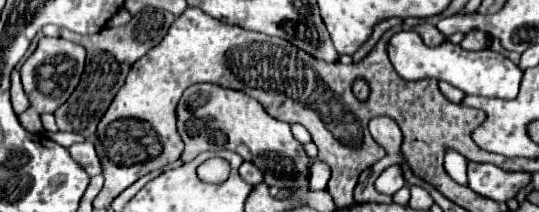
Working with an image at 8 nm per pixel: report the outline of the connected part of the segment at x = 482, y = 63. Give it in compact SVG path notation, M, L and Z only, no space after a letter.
M414 30L394 34L388 46L388 54L396 72L406 80L436 78L460 88L464 94L476 94L486 98L516 98L523 76L523 71L516 64L490 48L468 51L452 42L444 42L436 48L426 48L422 38Z

